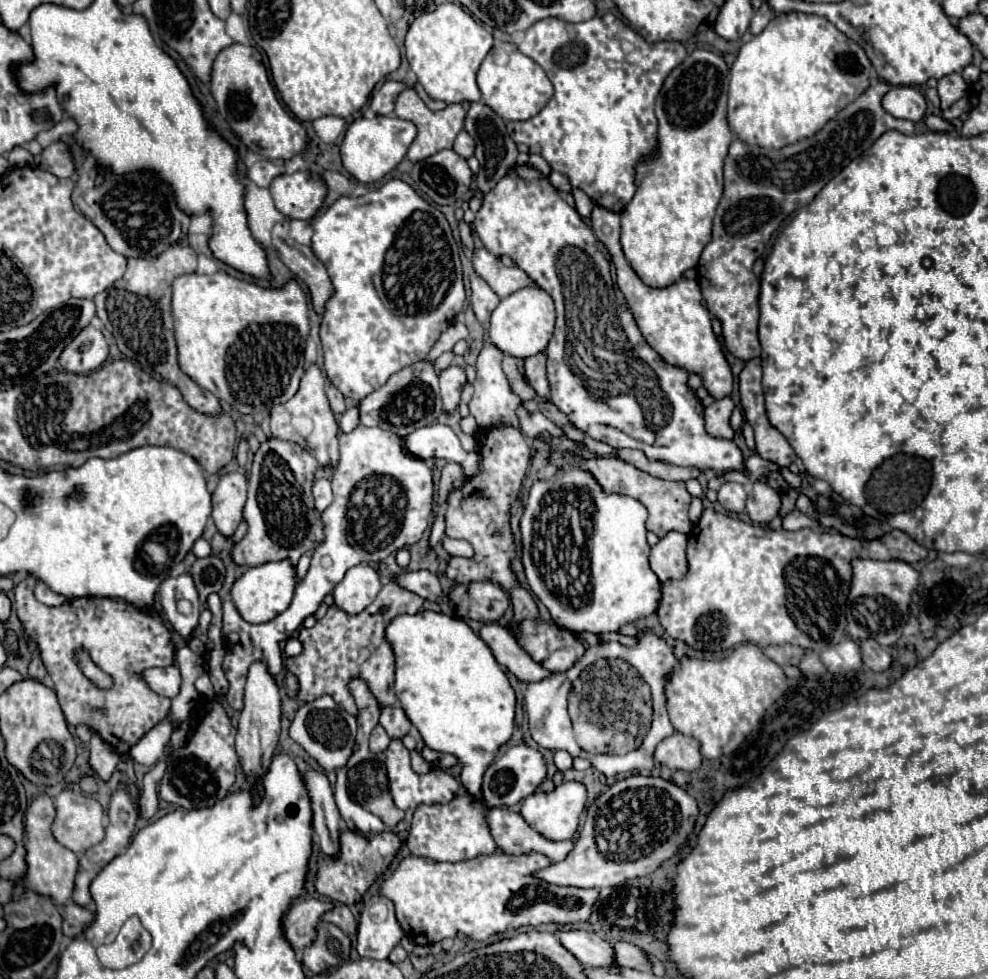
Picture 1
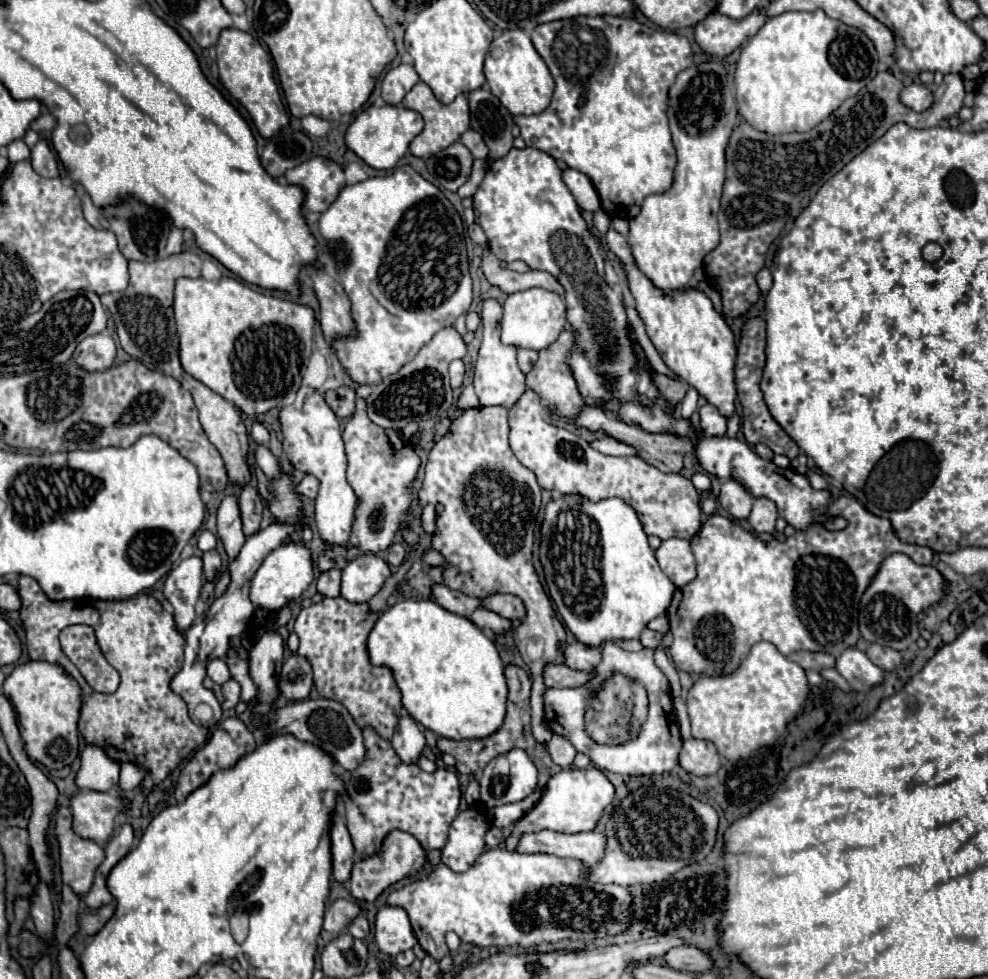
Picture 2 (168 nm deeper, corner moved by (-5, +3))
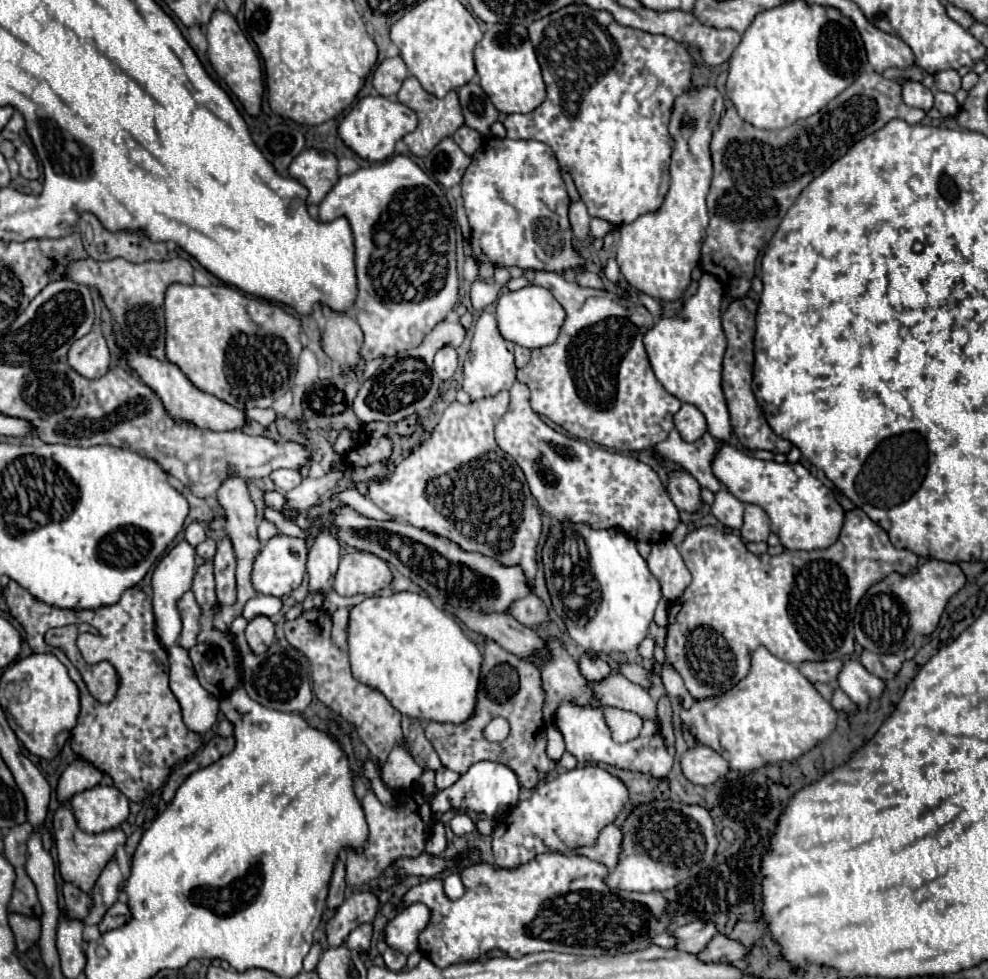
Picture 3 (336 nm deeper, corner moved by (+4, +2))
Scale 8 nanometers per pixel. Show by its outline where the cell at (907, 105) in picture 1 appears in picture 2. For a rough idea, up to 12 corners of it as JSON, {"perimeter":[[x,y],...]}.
{"perimeter":[[924,84],[902,90],[902,104],[924,112],[934,102],[932,90]]}

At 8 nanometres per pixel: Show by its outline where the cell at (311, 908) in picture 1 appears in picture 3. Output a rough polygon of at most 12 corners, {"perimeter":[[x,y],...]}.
{"perimeter":[[373,893],[349,895],[327,921],[331,947],[377,915]]}

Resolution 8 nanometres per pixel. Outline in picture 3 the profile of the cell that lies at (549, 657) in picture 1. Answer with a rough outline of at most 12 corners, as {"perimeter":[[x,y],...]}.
{"perimeter":[[583,653],[579,671],[587,681],[599,681],[611,673],[601,657]]}

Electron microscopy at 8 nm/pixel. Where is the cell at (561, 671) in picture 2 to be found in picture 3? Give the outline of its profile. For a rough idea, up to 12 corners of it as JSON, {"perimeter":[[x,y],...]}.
{"perimeter":[[613,671],[587,685],[601,705],[659,721],[655,701]]}

